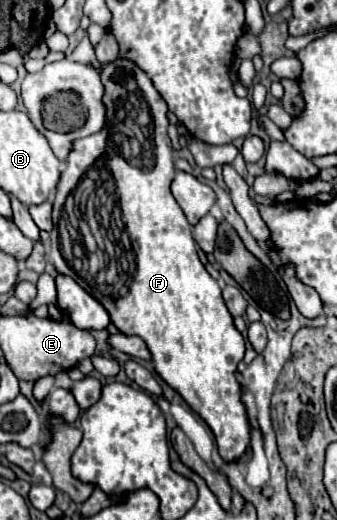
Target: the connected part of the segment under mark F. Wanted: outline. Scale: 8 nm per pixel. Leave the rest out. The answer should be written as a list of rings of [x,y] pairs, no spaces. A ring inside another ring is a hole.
[[[115,59],[111,65],[103,65],[101,81],[105,85],[107,125],[105,131],[77,139],[63,163],[59,191],[53,201],[53,243],[49,259],[59,273],[73,277],[107,309],[121,333],[137,335],[145,341],[159,377],[209,425],[223,461],[235,463],[249,451],[253,433],[241,383],[237,381],[237,365],[245,355],[245,339],[233,325],[219,283],[199,261],[191,225],[169,191],[175,167],[171,141],[167,137],[167,105],[151,79],[133,61]],[[121,141],[129,143],[129,153],[123,153]],[[143,157],[151,157],[151,169],[141,165]]]

